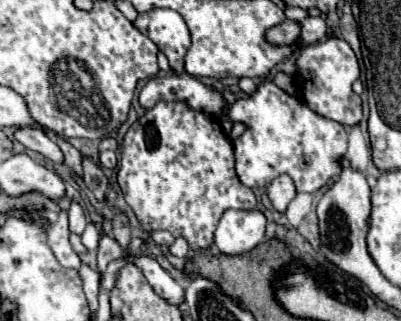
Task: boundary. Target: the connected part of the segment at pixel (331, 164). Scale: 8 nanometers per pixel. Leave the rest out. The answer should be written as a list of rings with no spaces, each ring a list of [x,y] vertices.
[[[262,81],[252,95],[236,99],[220,113],[220,121],[246,125],[246,131],[234,141],[236,173],[246,187],[266,187],[274,177],[286,173],[300,193],[314,193],[340,175],[340,157],[346,157],[348,151],[346,129],[316,115],[304,101],[286,95],[270,81]]]

